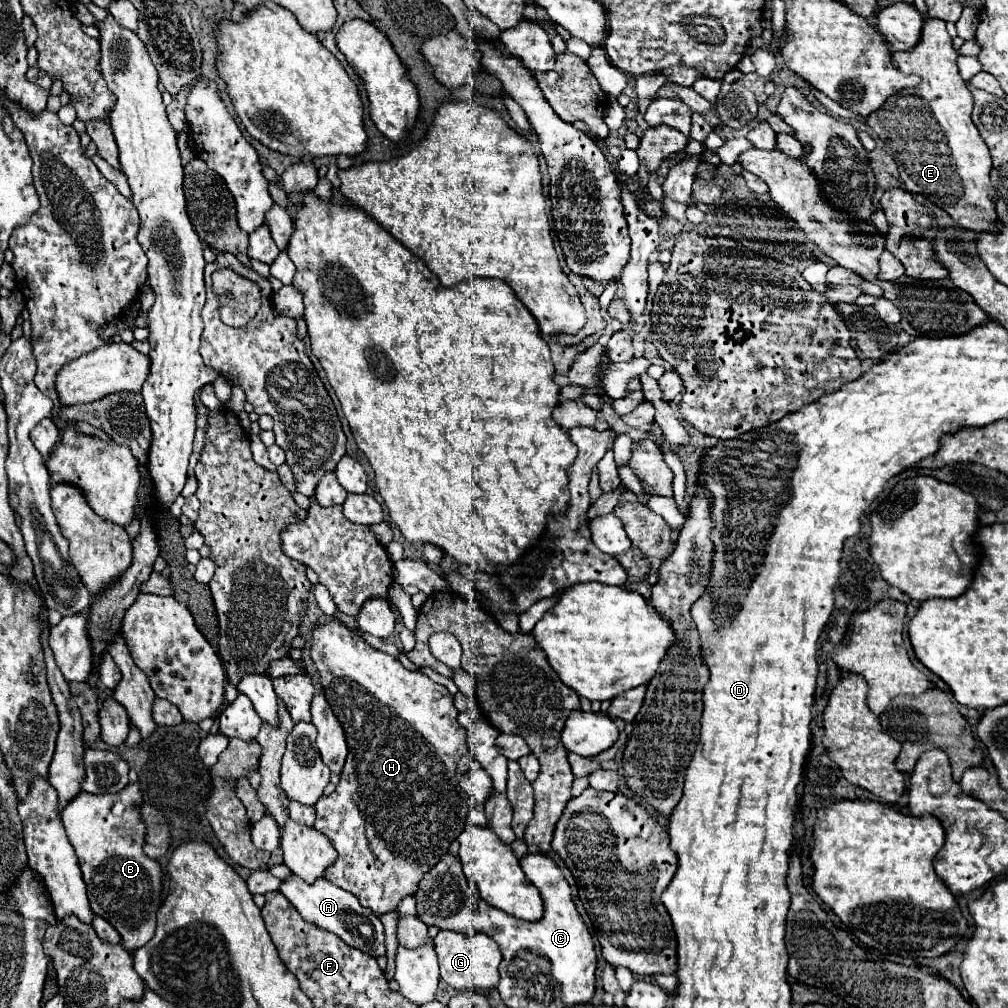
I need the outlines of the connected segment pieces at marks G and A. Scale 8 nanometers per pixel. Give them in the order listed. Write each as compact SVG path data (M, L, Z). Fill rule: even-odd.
M438 931L434 937L434 949L440 963L440 977L454 989L492 989L498 985L498 965L502 961L502 953L498 943L494 943L488 935Z
M292 875L288 881L284 881L280 885L280 893L292 903L292 907L296 907L296 911L302 915L302 919L306 923L338 935L344 943L348 943L350 947L356 947L360 951L366 951L374 959L386 955L384 927L382 927L380 919L372 911L364 909L358 903L358 899L354 899L354 895L350 895L348 891L328 883L326 879L320 879L320 883L308 885L302 879L296 879L296 875Z

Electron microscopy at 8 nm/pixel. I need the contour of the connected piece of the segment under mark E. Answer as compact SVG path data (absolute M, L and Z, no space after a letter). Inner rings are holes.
M926 19L920 43L912 51L894 53L894 65L902 73L920 75L920 83L912 89L914 93L898 93L890 97L880 109L866 115L864 121L874 129L878 139L888 143L888 147L892 149L900 177L910 193L924 195L928 201L944 209L964 229L972 229L976 233L996 233L996 223L1000 219L996 215L996 191L990 183L990 151L970 119L974 99L966 87L966 81L958 73L956 59L958 51L952 47L952 37L946 33L946 23Z

